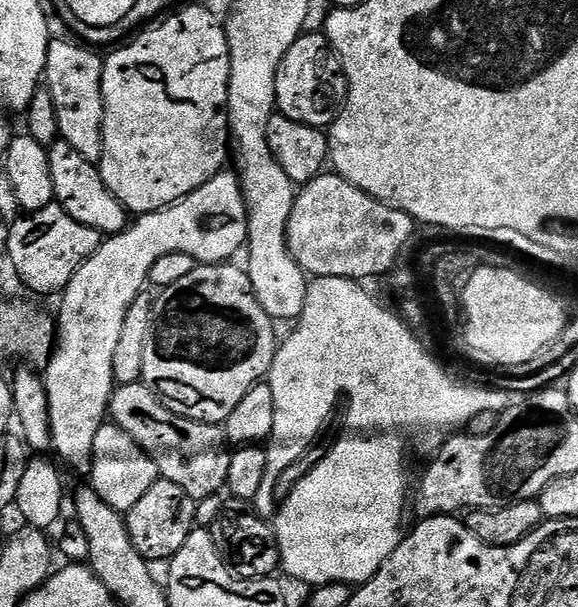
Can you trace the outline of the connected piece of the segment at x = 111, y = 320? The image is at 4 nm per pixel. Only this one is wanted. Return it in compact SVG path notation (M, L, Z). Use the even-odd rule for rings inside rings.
M224 169L171 207L138 216L121 234L104 238L99 248L79 266L69 285L61 292L63 300L59 303L59 311L57 310L55 349L45 368L51 446L54 454L59 454L58 462L64 468L72 467L73 470L80 471L83 477L91 474L93 441L97 437L97 429L101 429L104 420L108 418L111 394L117 386L113 373L113 352L121 338L121 325L125 325L125 313L129 313L129 305L133 305L133 301L148 286L147 274L149 269L153 269L153 261L157 261L157 257L165 257L165 253L180 251L189 253L189 257L193 257L199 265L225 263L234 260L234 255L239 250L242 252L246 245L247 209L242 185L234 170Z

